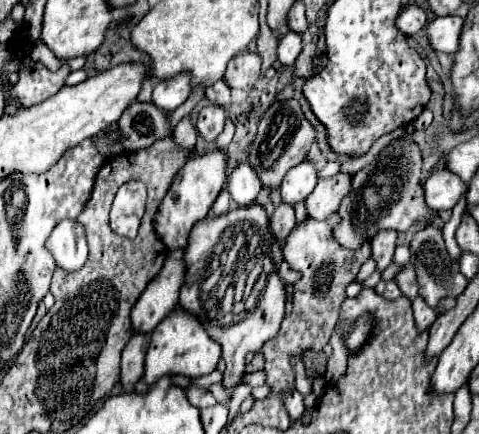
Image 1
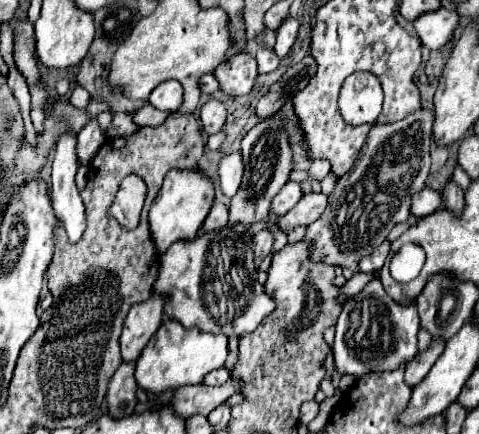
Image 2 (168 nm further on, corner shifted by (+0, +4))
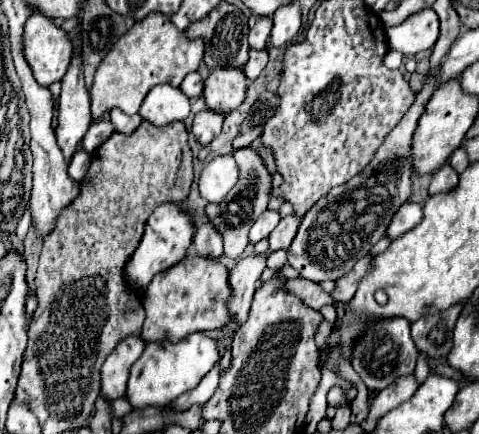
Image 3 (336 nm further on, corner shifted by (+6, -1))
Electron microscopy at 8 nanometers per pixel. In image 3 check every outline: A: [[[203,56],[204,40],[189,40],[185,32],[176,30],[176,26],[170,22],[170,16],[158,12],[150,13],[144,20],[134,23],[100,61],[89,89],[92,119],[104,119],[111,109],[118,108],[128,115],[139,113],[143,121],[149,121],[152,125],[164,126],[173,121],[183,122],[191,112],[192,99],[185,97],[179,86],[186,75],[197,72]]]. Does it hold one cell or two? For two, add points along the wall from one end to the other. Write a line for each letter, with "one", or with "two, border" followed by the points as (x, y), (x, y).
A: two, border (178, 88), (171, 86), (167, 82), (156, 84), (142, 99), (138, 112)

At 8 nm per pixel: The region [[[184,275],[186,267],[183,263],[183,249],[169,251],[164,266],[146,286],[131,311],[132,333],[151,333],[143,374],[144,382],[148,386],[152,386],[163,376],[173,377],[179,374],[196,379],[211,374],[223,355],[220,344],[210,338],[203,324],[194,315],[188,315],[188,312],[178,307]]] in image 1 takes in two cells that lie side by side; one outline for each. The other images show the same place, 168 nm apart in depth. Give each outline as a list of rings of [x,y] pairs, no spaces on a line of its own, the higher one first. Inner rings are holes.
[[[183,249],[169,251],[164,266],[132,308],[132,333],[152,333],[170,312],[177,309],[184,275],[186,267],[183,263]]]
[[[177,307],[170,312],[151,333],[151,340],[145,356],[143,379],[152,386],[163,376],[185,376],[196,379],[214,372],[223,355],[220,344],[212,340],[202,323],[194,315]]]

